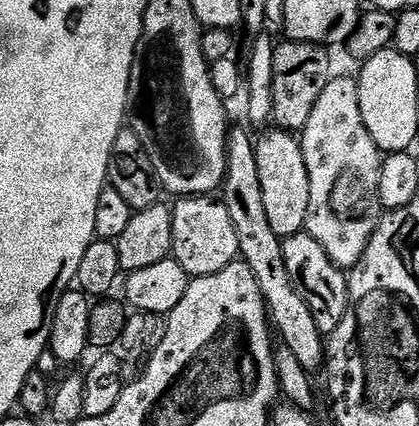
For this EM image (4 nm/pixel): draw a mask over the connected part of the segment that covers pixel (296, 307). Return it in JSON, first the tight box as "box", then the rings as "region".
{"box":[223,126,325,373],"region":[[[234,126],[229,133],[227,149],[227,169],[223,184],[223,202],[227,213],[231,213],[231,222],[235,224],[235,233],[239,233],[240,258],[255,273],[260,292],[263,293],[266,308],[274,328],[279,331],[282,344],[291,349],[305,371],[315,373],[325,361],[325,341],[306,302],[299,297],[298,291],[291,285],[287,274],[286,261],[283,259],[282,240],[268,224],[267,211],[263,206],[263,193],[259,184],[259,165],[255,161],[255,139],[241,127]]]}

